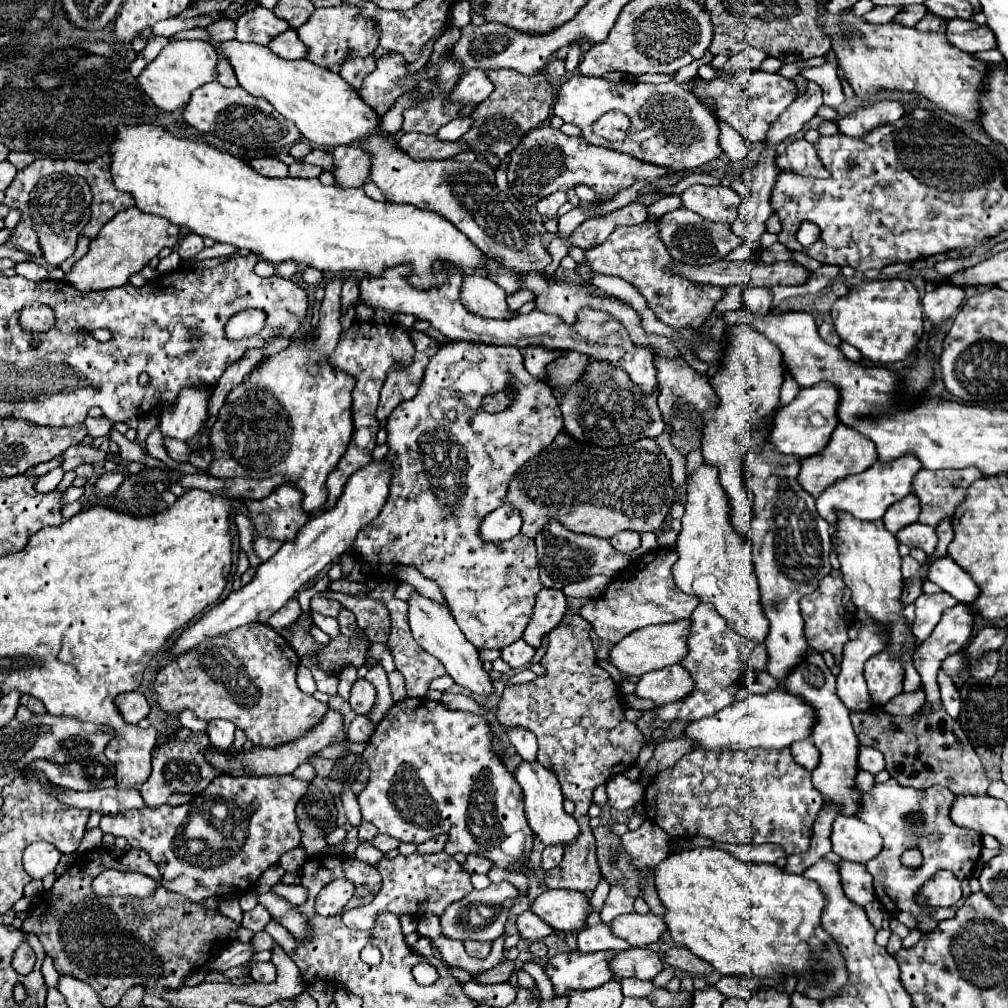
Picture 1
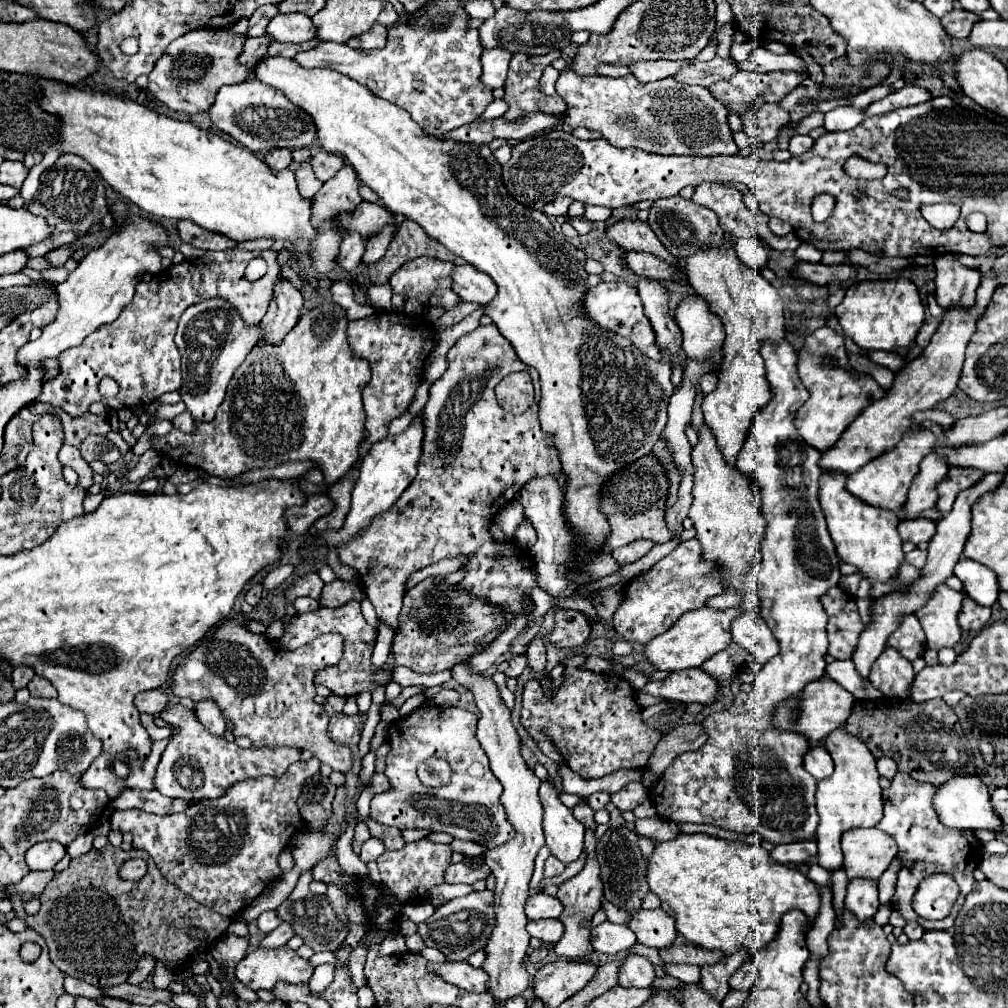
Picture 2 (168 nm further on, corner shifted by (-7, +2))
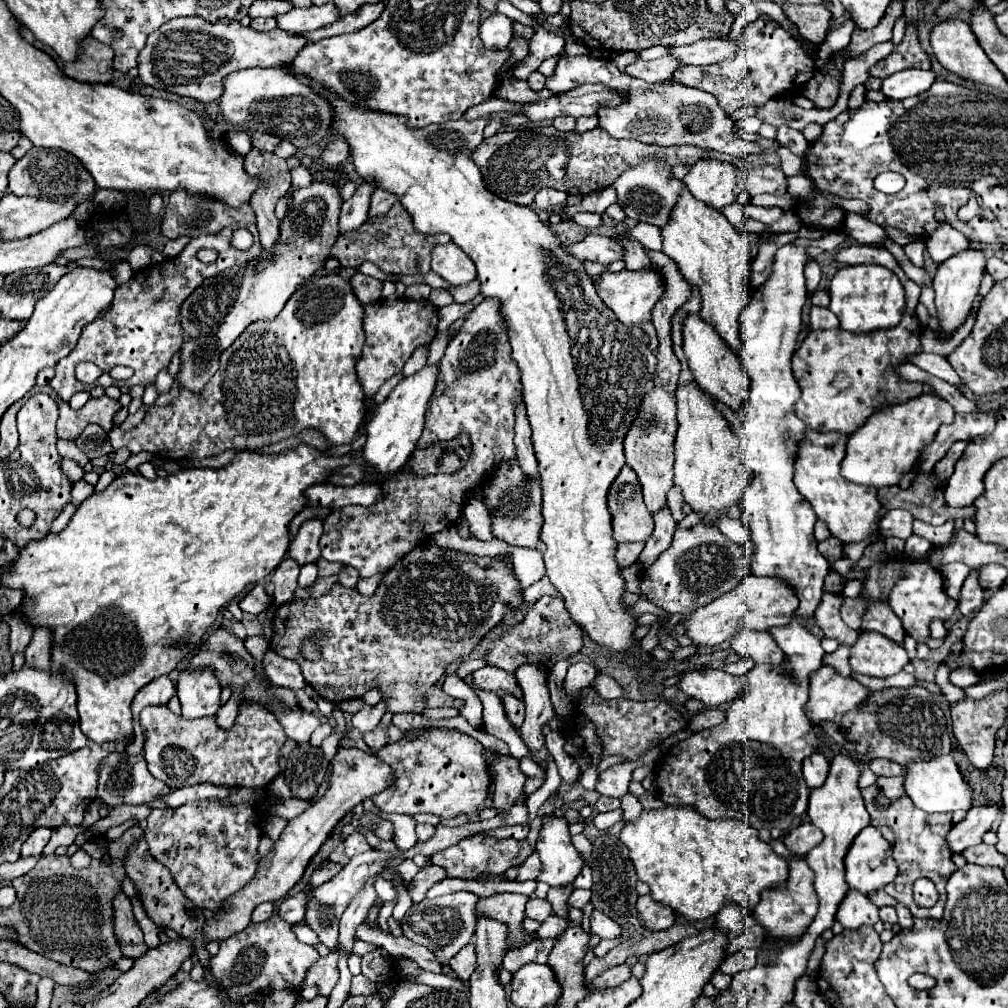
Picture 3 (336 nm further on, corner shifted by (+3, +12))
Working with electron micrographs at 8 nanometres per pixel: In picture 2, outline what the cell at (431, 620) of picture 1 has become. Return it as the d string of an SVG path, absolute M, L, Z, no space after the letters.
M460 662L460 666L454 666L452 672L454 672L454 680L458 680L460 684L468 686L474 692L476 704L482 714L478 720L478 726L476 726L478 728L476 738L490 758L492 774L504 786L500 802L506 810L508 822L516 830L516 836L512 840L508 840L506 844L502 844L498 848L490 848L484 854L484 862L490 866L492 876L496 878L496 888L494 888L496 926L484 946L486 960L484 960L482 968L488 974L488 982L486 982L488 994L492 994L496 1004L502 1006L508 998L522 994L530 984L530 976L524 966L524 956L528 952L528 942L530 942L530 936L526 932L528 920L524 914L524 904L526 904L528 890L530 890L528 884L530 884L532 872L534 872L534 858L536 858L538 850L544 846L542 804L538 800L540 780L526 766L526 762L520 754L520 738L516 734L516 728L510 722L510 710L504 706L494 680L482 678L480 674L470 674L466 662Z

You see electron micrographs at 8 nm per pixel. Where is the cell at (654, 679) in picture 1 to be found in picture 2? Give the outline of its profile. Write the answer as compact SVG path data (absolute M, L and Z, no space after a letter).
M700 668L672 672L666 680L648 682L644 688L640 688L640 692L662 696L664 700L676 700L684 704L698 702L706 706L720 700L718 682Z

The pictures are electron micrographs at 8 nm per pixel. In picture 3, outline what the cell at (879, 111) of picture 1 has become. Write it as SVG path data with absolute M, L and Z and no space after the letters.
M910 68L910 70L902 70L902 72L896 72L894 76L886 78L882 82L880 90L890 100L904 100L904 98L918 96L918 94L926 92L932 86L934 78L936 76L932 70Z

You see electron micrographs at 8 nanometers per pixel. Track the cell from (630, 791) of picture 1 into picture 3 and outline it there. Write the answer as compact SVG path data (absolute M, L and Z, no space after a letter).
M622 762L622 764L616 764L608 770L604 770L598 776L596 792L610 796L610 798L622 798L628 792L628 784L632 780L632 770L636 766L638 766L636 762Z

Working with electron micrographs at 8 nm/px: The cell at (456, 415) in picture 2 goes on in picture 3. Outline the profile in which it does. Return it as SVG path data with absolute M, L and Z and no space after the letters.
M486 298L468 314L438 364L436 390L428 404L422 438L416 444L416 448L428 448L434 442L454 440L454 436L466 432L472 442L470 460L454 474L414 476L414 472L402 470L396 474L398 478L394 476L382 484L382 498L376 504L332 510L324 520L324 534L320 538L322 556L328 562L354 566L360 578L386 574L402 556L436 532L456 524L470 500L472 488L482 486L502 462L516 458L514 400L522 400L520 372L510 358L500 304L494 298Z

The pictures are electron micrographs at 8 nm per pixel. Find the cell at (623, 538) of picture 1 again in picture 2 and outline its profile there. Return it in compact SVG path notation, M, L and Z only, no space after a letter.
M632 542L632 546L622 546L620 550L612 550L612 558L616 560L618 566L626 566L648 554L652 546L654 546L652 542Z

